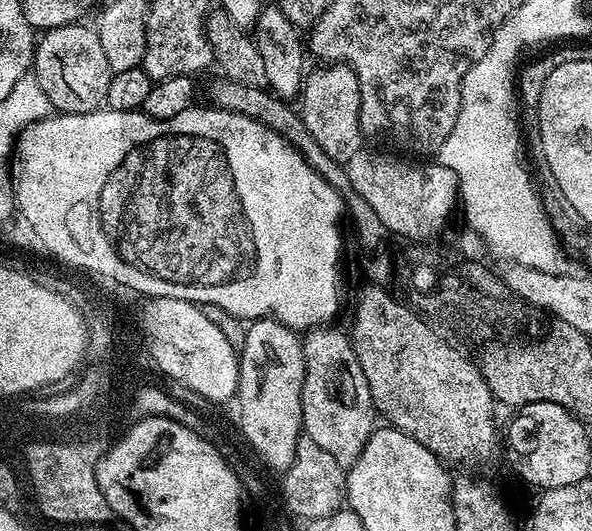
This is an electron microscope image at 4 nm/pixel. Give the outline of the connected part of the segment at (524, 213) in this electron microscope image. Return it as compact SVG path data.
M496 30L493 34L493 43L489 49L489 58L485 56L485 62L480 62L481 66L475 63L477 70L473 67L466 72L465 78L461 82L461 103L459 104L459 116L455 120L455 128L451 128L451 136L447 136L447 140L441 146L439 151L439 161L443 166L453 166L453 170L457 170L457 174L461 174L463 185L465 186L465 202L469 202L469 215L464 219L467 223L468 229L473 230L481 237L484 242L484 249L490 254L493 253L495 257L502 258L502 263L515 265L527 265L529 268L535 268L539 272L558 273L557 271L557 253L563 247L553 246L553 241L557 239L557 233L553 230L549 223L548 217L542 217L541 211L538 210L536 199L539 194L531 194L530 189L534 184L527 184L525 177L526 164L517 163L517 145L523 141L523 135L517 131L517 122L513 119L513 94L515 98L515 70L513 68L518 65L519 60L513 56L513 46L517 46L517 42L509 42L509 46L505 46L505 42L501 42L501 38L509 38L509 34L505 34L505 30Z

